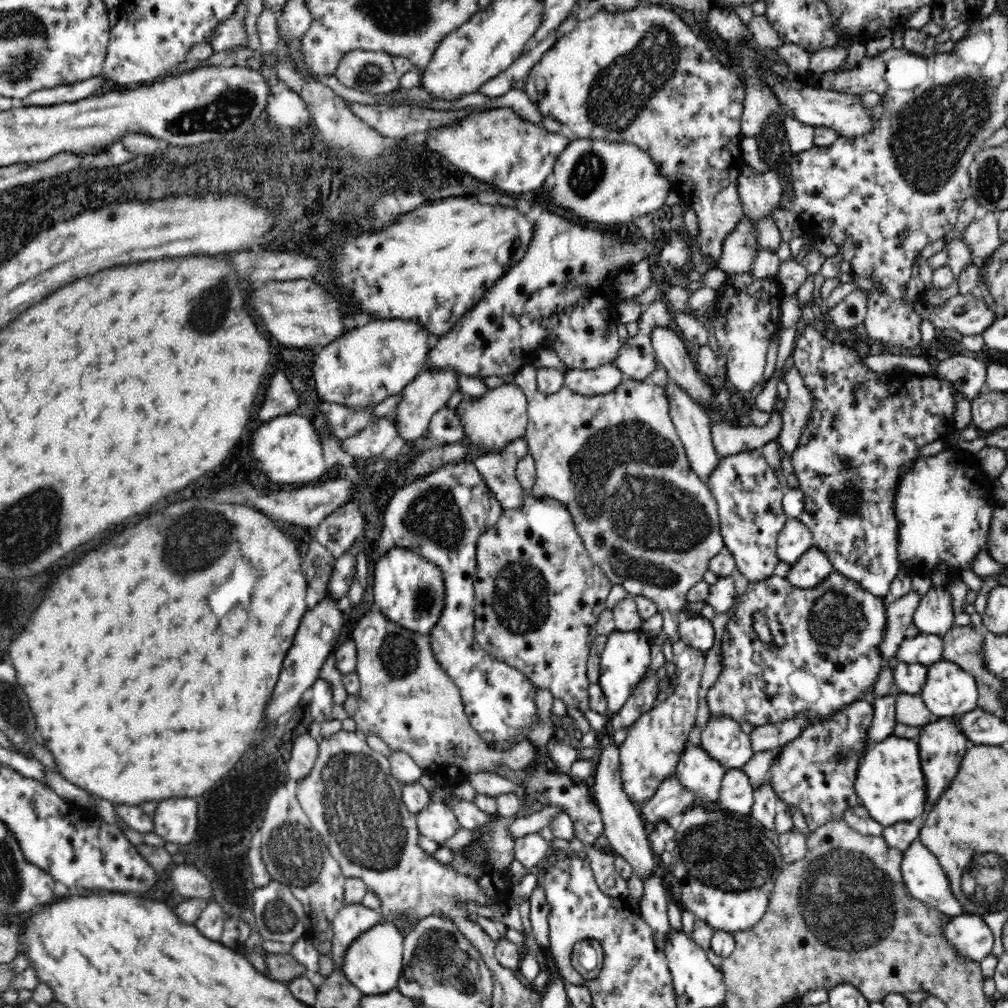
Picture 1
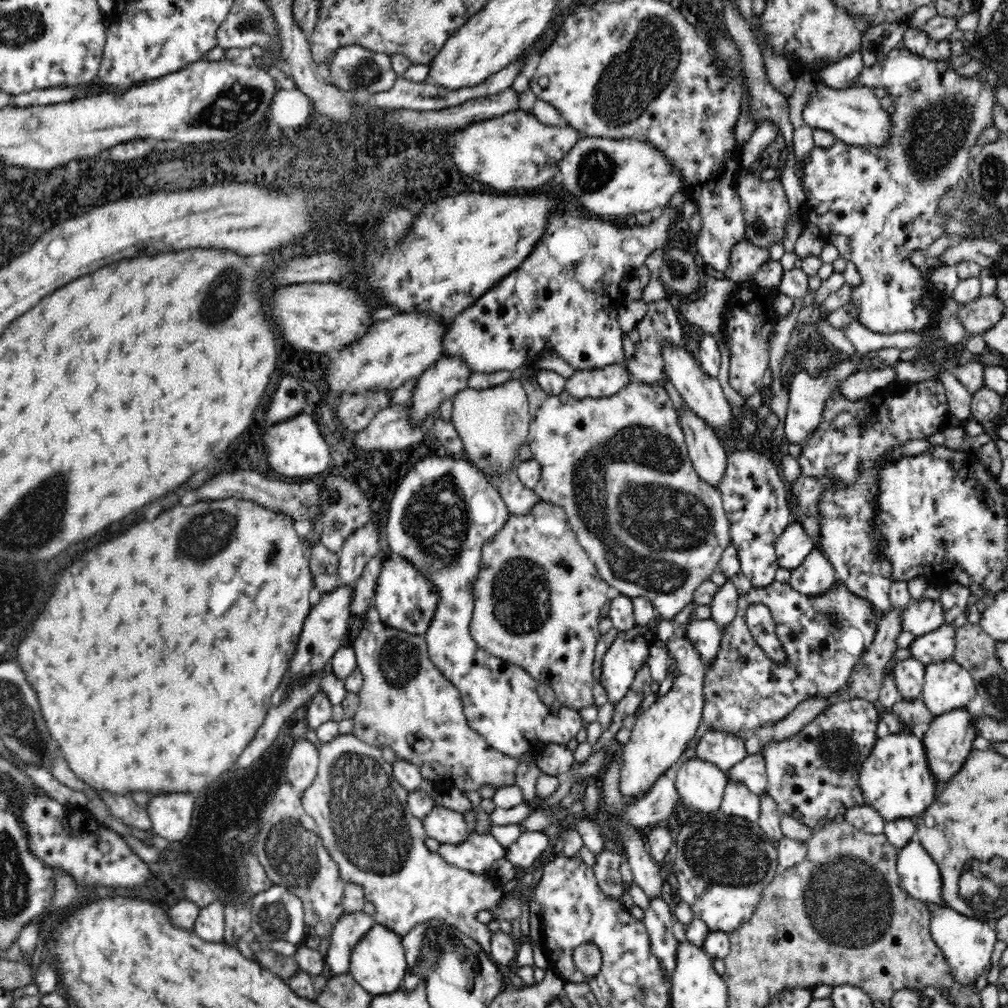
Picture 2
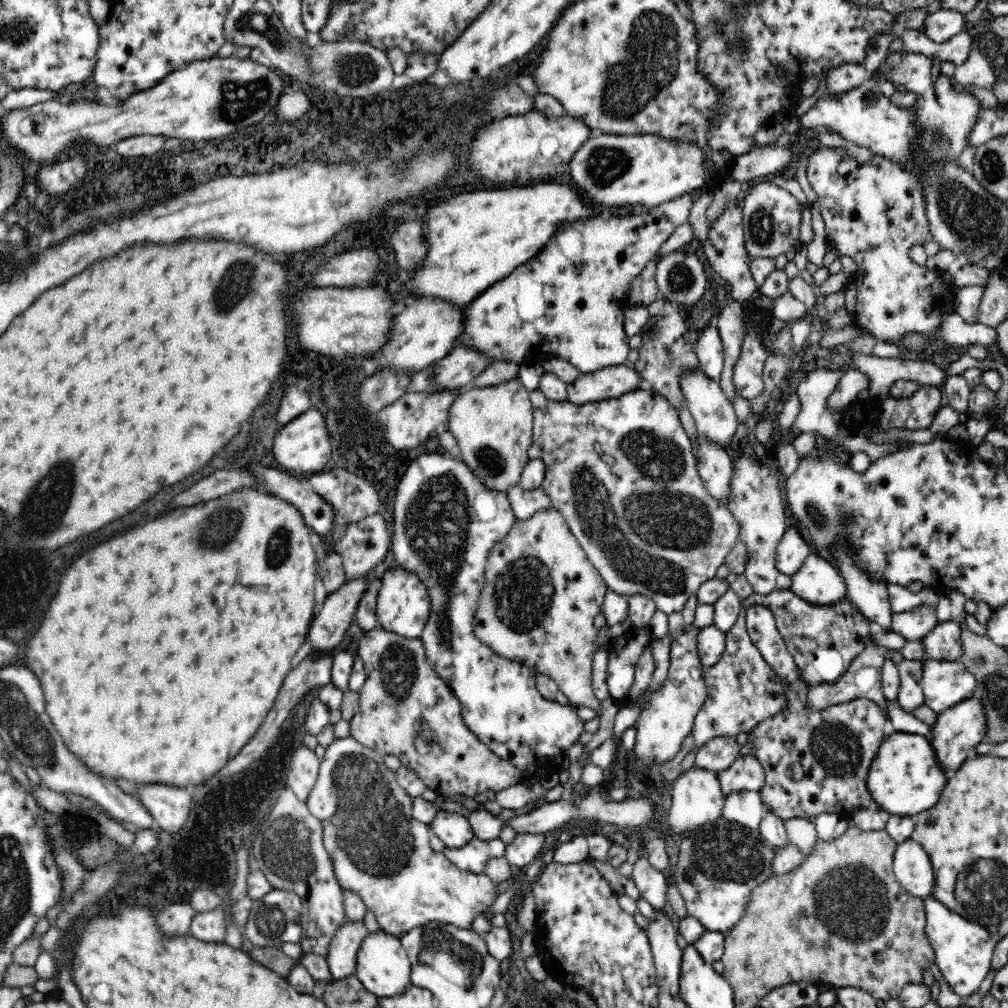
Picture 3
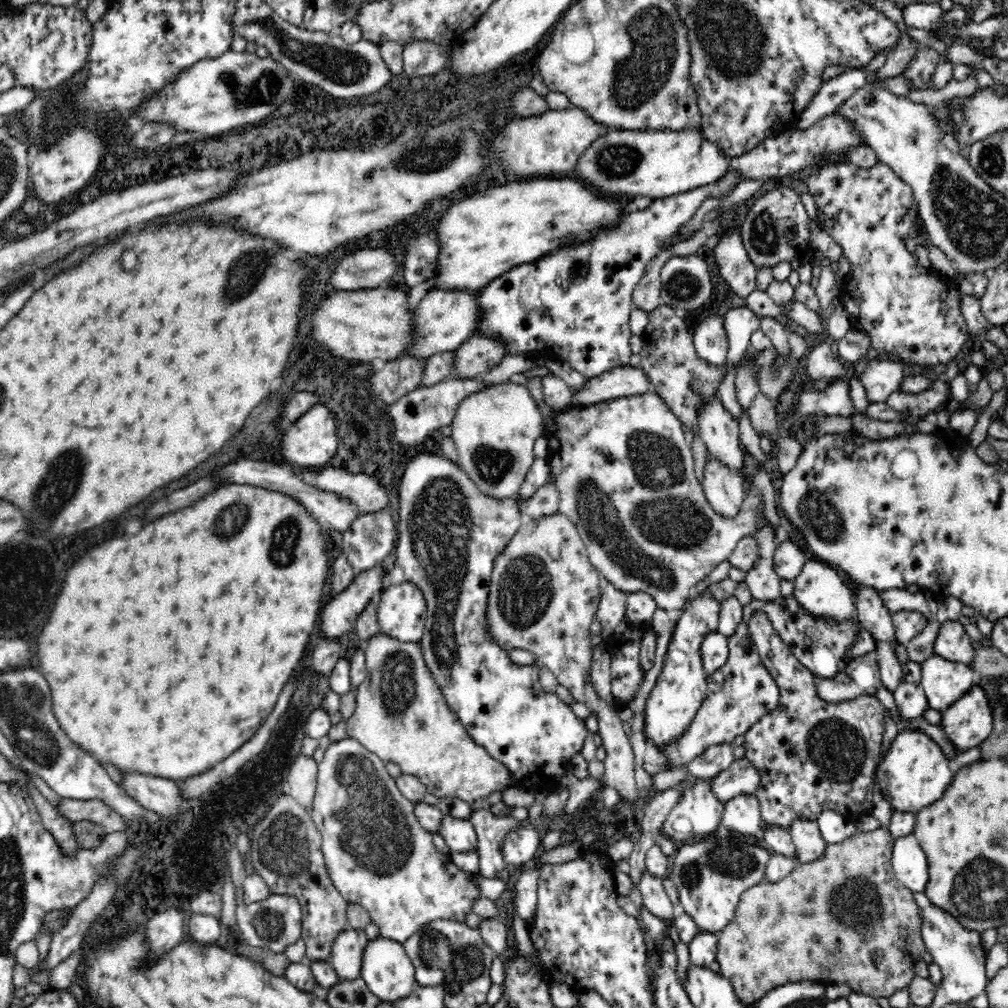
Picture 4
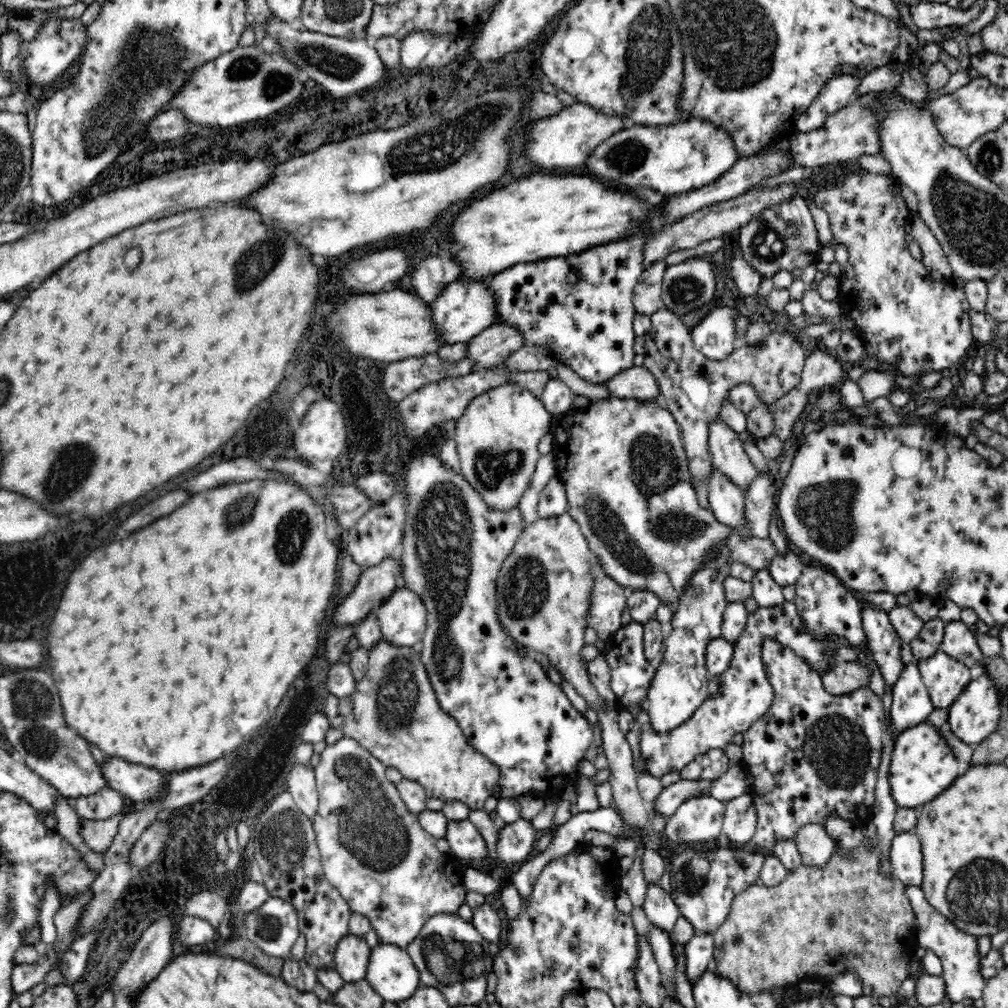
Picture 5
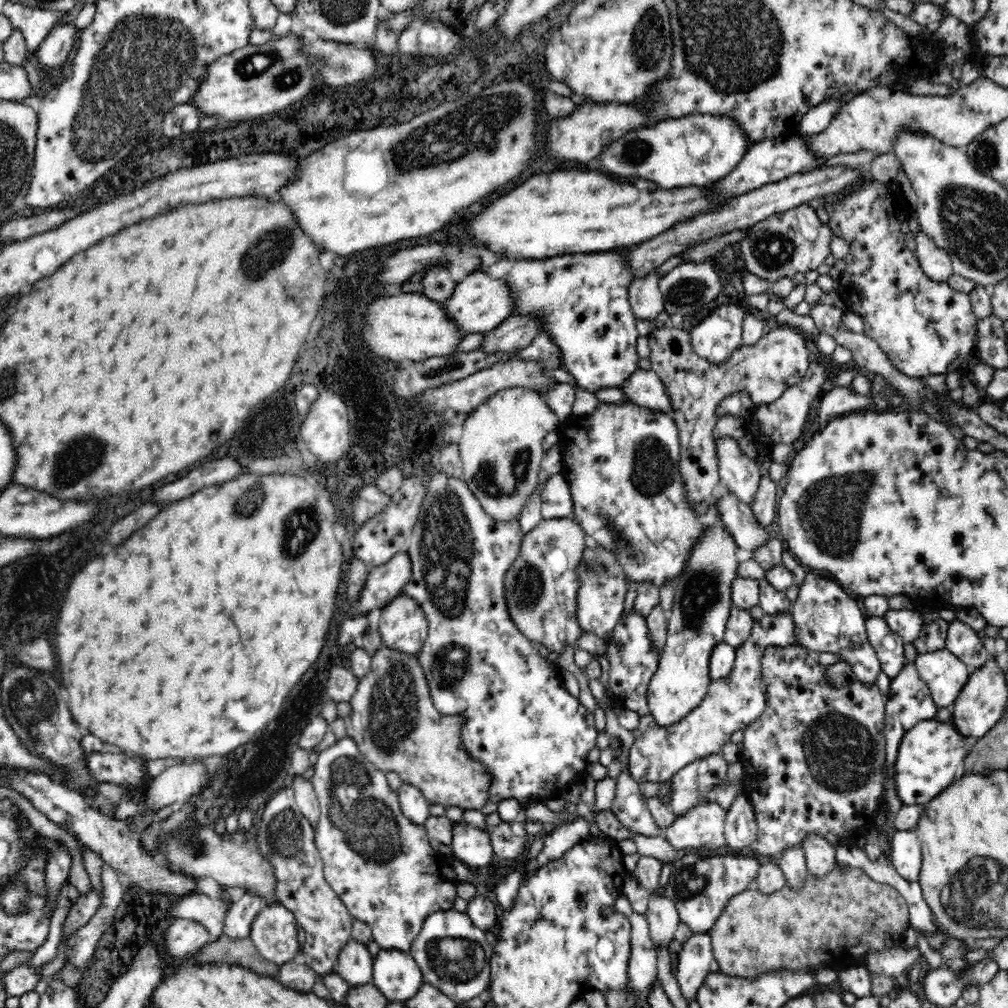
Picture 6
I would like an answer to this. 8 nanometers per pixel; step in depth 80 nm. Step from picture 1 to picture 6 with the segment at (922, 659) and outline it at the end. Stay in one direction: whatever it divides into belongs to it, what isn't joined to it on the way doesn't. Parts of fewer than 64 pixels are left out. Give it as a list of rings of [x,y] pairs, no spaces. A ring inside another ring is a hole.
[[[958,620],[950,622],[948,626],[945,648],[954,653],[964,664],[976,669],[990,659],[977,632]]]

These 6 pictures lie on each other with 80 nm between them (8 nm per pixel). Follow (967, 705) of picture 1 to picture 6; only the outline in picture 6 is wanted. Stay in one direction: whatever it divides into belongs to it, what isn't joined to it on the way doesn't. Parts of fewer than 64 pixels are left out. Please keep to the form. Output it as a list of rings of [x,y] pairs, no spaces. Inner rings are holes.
[[[946,648],[918,653],[914,665],[938,709],[954,704],[970,676],[968,665]]]

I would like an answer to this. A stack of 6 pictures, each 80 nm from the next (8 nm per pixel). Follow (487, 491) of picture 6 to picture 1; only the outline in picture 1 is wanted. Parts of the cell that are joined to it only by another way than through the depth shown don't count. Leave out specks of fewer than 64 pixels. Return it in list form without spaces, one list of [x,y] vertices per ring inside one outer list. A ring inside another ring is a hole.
[[[505,383],[487,390],[478,401],[470,403],[470,397],[459,404],[459,414],[467,438],[475,444],[477,454],[504,450],[510,442],[525,436],[527,431],[527,396],[516,383]]]

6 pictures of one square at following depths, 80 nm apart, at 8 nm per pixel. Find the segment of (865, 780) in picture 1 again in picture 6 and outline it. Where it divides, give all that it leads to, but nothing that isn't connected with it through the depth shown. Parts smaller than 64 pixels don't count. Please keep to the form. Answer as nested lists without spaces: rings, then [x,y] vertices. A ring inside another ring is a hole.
[[[934,718],[923,720],[905,732],[896,754],[892,777],[896,785],[896,796],[902,805],[924,805],[954,782],[956,770],[968,754],[964,742],[966,737],[952,722],[943,723]]]

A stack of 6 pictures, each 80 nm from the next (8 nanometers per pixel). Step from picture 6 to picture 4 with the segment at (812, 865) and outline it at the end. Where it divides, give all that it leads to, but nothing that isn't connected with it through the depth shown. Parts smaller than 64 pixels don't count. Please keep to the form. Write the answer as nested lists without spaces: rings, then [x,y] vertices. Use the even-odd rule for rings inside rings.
[[[794,820],[788,826],[788,832],[791,834],[795,852],[800,862],[812,862],[820,854],[824,854],[827,842],[824,841],[816,821]]]

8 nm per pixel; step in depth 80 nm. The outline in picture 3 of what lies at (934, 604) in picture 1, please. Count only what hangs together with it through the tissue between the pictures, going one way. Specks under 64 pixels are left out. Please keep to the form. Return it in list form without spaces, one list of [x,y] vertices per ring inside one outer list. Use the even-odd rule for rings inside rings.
[[[922,604],[908,612],[893,613],[892,632],[902,635],[906,641],[920,641],[939,624],[937,607]]]

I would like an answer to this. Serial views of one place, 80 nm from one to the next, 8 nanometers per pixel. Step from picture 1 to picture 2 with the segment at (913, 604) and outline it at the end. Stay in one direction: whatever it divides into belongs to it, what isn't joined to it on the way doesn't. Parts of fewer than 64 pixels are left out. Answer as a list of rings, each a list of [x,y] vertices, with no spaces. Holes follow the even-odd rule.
[[[890,607],[886,614],[882,614],[878,625],[876,640],[863,654],[861,663],[858,663],[851,672],[849,687],[845,690],[845,697],[869,700],[876,702],[879,696],[883,679],[884,666],[890,662],[894,652],[900,648],[897,639],[904,632],[903,616],[905,609]]]

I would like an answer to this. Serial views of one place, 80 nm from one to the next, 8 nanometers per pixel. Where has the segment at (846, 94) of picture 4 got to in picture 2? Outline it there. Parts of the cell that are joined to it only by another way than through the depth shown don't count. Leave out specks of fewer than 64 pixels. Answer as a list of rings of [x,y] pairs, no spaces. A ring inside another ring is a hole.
[[[862,50],[852,52],[842,58],[838,63],[824,67],[819,72],[822,84],[834,89],[848,89],[851,83],[862,73],[865,66],[863,63]]]

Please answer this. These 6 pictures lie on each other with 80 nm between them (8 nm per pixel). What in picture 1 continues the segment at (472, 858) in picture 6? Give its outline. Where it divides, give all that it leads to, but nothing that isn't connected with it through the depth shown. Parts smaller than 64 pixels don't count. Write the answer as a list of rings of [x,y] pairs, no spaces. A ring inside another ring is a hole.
[[[436,800],[422,806],[422,810],[416,812],[415,819],[419,834],[437,843],[452,838],[459,827],[454,812]]]

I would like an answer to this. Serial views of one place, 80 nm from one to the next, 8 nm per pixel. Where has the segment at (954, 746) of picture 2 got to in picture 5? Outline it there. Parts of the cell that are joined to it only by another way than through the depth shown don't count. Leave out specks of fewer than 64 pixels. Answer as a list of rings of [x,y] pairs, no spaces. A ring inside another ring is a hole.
[[[984,673],[978,680],[971,680],[971,683],[957,696],[957,699],[947,709],[948,718],[946,718],[947,728],[954,733],[967,745],[980,744],[992,734],[998,726],[1000,718],[1000,707],[998,707],[998,693],[988,677]]]

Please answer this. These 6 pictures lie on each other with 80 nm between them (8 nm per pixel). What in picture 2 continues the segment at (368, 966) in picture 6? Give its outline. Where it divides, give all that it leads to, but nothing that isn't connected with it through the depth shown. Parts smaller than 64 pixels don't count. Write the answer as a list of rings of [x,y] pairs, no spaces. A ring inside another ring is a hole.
[[[362,910],[342,912],[334,924],[330,944],[325,955],[334,975],[349,973],[350,952],[358,940],[376,924],[374,915]]]

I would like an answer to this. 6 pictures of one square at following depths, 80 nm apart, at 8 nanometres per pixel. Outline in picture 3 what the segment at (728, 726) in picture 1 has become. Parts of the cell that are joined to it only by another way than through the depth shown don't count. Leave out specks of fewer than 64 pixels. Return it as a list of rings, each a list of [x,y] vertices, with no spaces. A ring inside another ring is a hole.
[[[714,736],[696,750],[695,766],[718,774],[742,756],[736,737]]]

